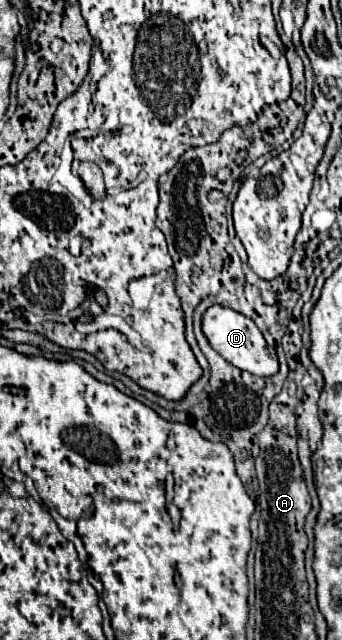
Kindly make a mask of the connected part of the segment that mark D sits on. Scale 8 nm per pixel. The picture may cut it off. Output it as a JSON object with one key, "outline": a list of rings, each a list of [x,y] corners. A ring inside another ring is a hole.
{"outline":[[[211,305],[205,313],[203,313],[203,333],[205,337],[209,339],[211,347],[221,353],[231,365],[243,369],[243,371],[249,371],[253,375],[259,375],[259,377],[269,377],[269,375],[275,375],[275,371],[279,369],[279,363],[277,363],[277,355],[273,351],[273,347],[269,347],[261,335],[261,331],[257,329],[257,325],[241,315],[239,311],[233,311],[229,307],[223,307],[223,305]]]}

